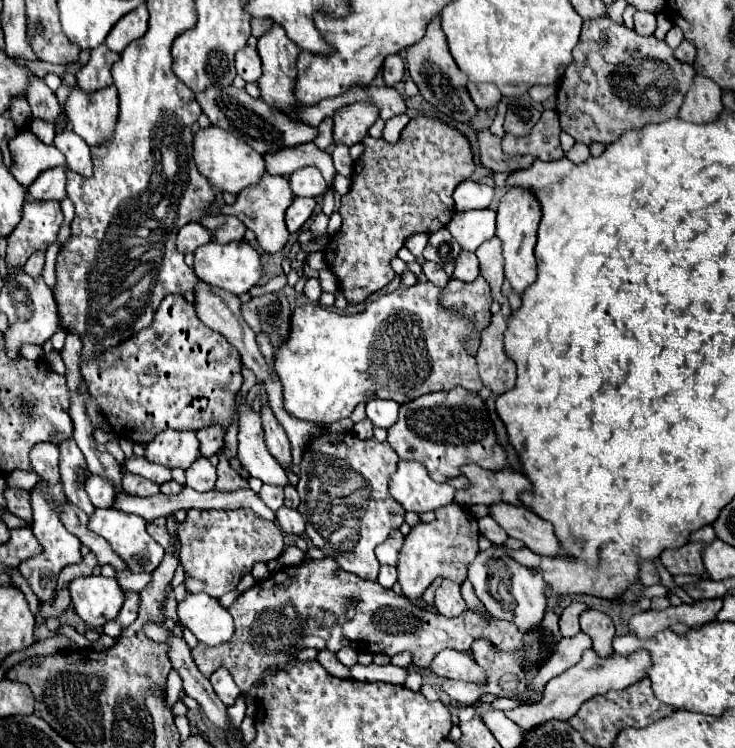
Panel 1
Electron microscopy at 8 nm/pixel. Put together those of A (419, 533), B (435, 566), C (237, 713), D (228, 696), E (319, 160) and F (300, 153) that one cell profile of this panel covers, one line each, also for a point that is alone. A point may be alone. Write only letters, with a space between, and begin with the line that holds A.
A B
C
D
E F

